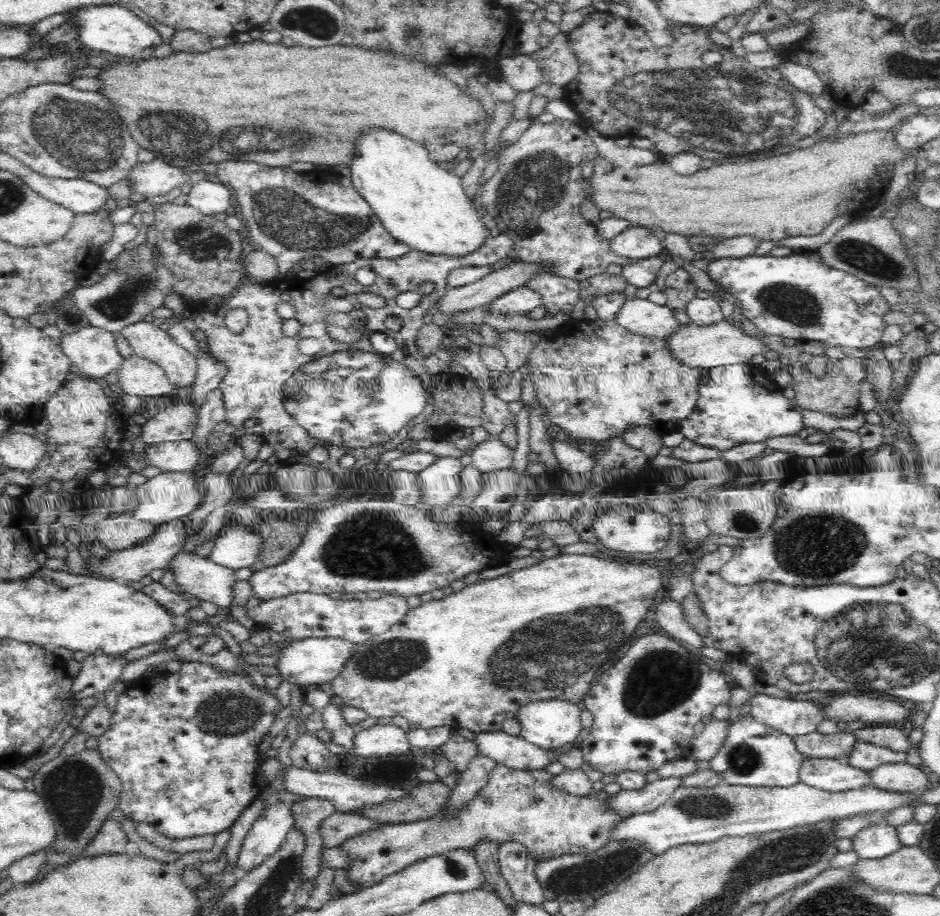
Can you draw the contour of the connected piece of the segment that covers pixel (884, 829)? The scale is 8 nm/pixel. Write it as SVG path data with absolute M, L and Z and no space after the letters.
M887 822L870 824L868 828L864 828L850 839L854 852L864 860L880 860L903 847L898 839L898 829Z

